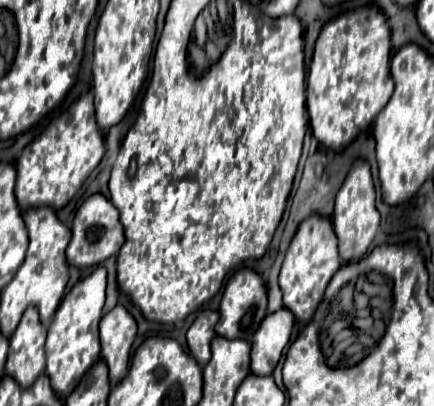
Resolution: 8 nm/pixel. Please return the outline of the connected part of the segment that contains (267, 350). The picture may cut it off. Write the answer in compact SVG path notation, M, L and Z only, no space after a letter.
M282 308L274 314L268 314L262 320L262 326L252 338L252 374L270 376L282 356L284 346L290 340L294 326L294 314Z

